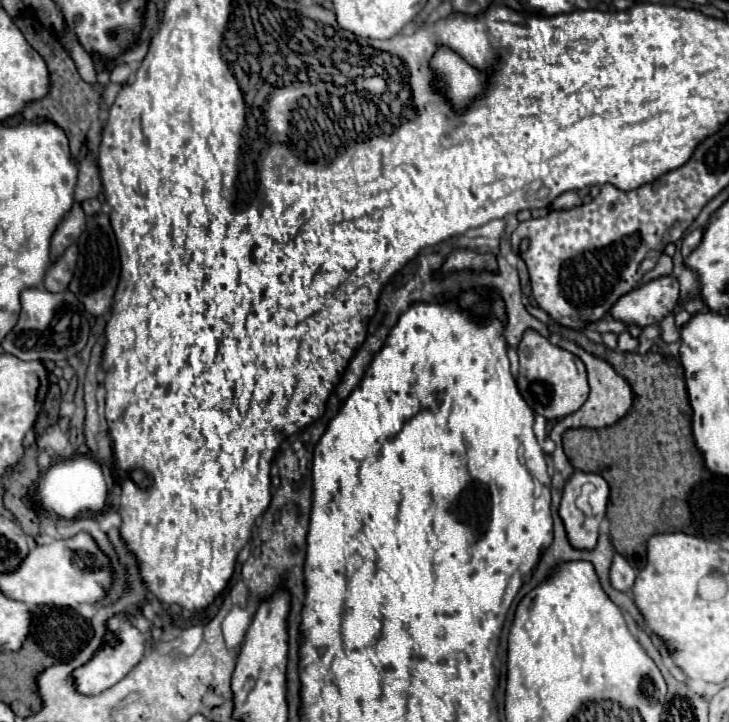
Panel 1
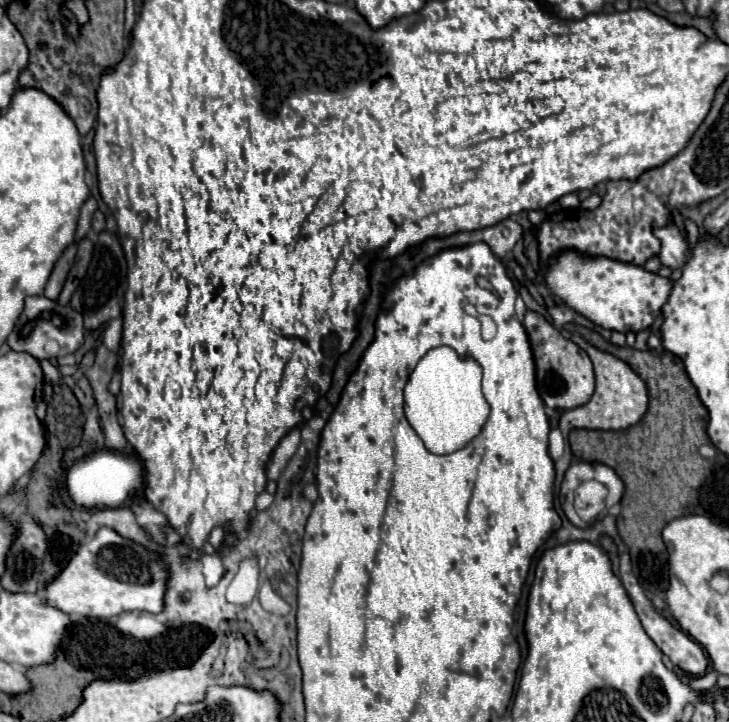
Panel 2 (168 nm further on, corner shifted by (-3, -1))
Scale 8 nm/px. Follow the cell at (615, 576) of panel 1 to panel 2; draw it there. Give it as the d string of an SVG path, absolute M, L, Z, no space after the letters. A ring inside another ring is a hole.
M622 554L622 556L620 556L620 578L622 578L622 582L624 582L624 588L628 590L628 596L630 596L632 602L634 602L636 614L638 614L638 618L640 618L640 622L642 622L646 634L656 642L656 646L658 646L658 648L672 660L672 664L678 666L682 672L686 672L686 674L690 674L690 676L702 676L702 674L706 672L706 668L708 668L708 658L706 658L702 646L700 646L698 642L694 642L686 632L682 632L678 626L674 626L670 620L666 620L664 616L660 616L660 614L654 610L652 600L646 598L642 586L638 584L636 576L632 574L632 566L630 566L630 556L628 556L628 554Z

